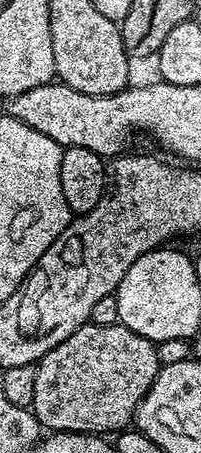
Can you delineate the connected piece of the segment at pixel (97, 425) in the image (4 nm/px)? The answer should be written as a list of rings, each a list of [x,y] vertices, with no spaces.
[[[86,324],[71,332],[71,336],[63,340],[63,344],[55,344],[55,348],[44,354],[36,367],[35,400],[31,409],[46,431],[109,436],[109,433],[112,435],[126,429],[134,421],[137,405],[143,400],[143,396],[147,396],[162,365],[154,342],[131,332],[127,327],[120,324]]]

